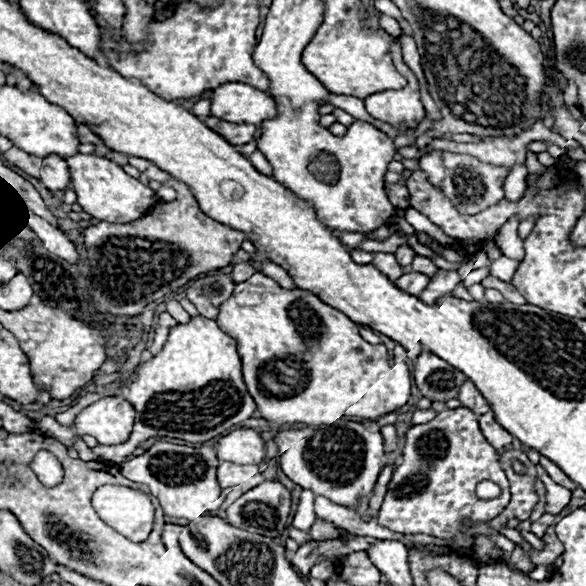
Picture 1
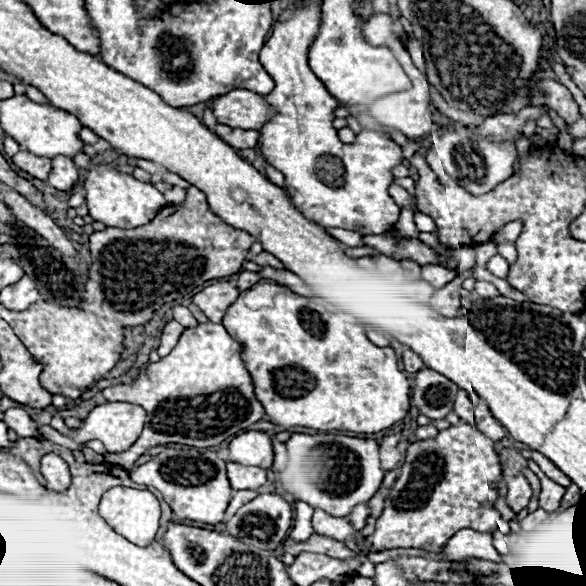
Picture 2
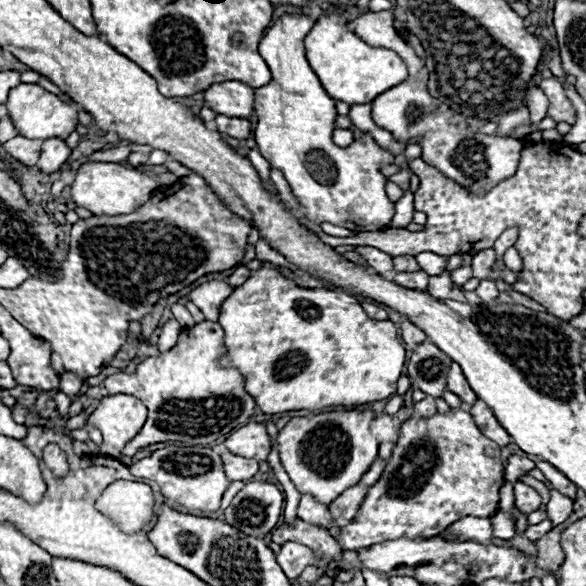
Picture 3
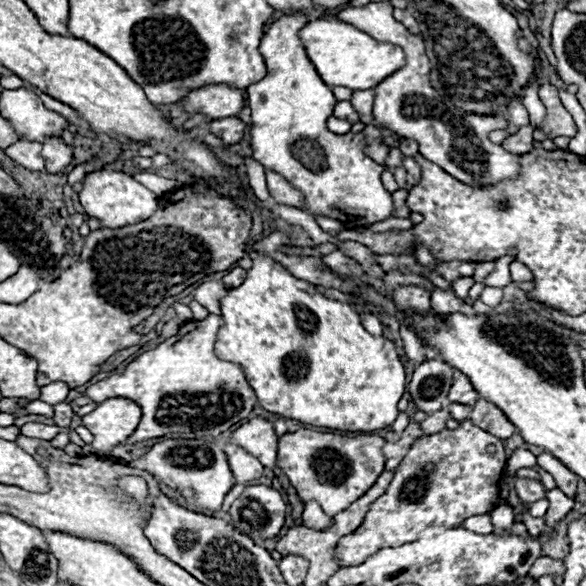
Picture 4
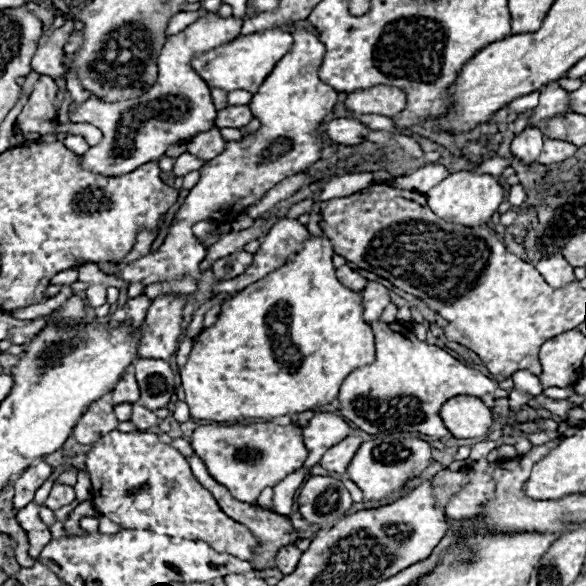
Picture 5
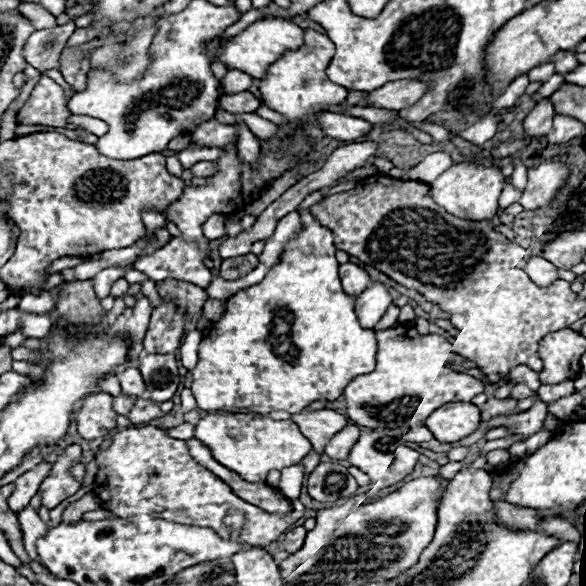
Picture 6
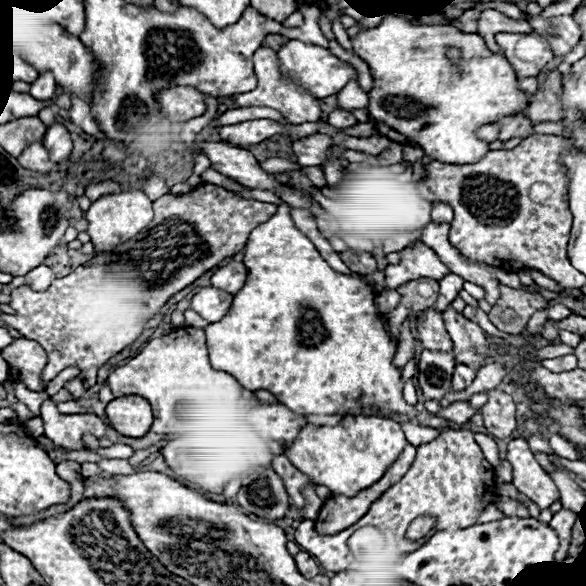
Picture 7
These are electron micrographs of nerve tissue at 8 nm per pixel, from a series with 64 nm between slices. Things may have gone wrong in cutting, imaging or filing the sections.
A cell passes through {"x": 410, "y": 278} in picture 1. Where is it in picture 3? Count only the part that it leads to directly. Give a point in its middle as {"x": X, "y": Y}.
{"x": 418, "y": 281}

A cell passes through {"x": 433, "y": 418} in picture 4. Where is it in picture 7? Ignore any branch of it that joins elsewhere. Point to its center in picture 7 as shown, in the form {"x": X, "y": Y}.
{"x": 459, "y": 413}

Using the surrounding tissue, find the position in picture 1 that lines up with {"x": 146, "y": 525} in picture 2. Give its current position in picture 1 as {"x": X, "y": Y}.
{"x": 138, "y": 521}

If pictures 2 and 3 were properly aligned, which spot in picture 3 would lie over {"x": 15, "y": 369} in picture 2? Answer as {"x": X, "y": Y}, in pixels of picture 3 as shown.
{"x": 19, "y": 351}

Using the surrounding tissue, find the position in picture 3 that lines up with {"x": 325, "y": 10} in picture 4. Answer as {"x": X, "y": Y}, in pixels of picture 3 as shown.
{"x": 326, "y": 21}

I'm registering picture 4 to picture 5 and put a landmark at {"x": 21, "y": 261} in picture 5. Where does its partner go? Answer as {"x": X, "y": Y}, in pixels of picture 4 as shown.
{"x": 570, "y": 260}

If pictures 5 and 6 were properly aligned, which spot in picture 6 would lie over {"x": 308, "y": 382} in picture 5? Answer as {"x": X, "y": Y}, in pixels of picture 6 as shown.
{"x": 310, "y": 383}

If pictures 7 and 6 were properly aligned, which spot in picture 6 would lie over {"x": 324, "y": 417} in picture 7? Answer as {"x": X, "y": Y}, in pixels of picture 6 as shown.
{"x": 271, "y": 414}

